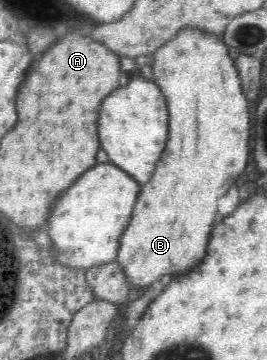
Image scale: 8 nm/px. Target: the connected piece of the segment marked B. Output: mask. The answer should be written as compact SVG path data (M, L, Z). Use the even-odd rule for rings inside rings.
M187 25L151 55L151 67L152 80L160 87L168 104L169 135L152 178L141 188L115 257L128 281L132 282L132 288L144 289L162 276L184 274L202 260L218 200L232 188L250 156L249 99L242 90L235 61L228 55L228 45L220 35Z

